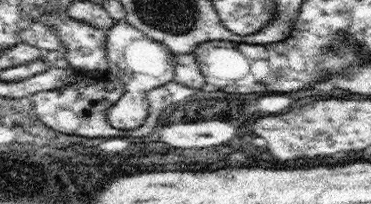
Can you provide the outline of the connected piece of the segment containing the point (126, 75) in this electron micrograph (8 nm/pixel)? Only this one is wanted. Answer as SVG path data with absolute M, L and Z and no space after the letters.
M126 20L116 21L108 29L106 57L108 71L124 84L125 92L119 101L107 111L107 120L113 128L135 130L143 126L149 114L148 94L154 88L174 80L174 55L162 42L157 42L131 26Z

